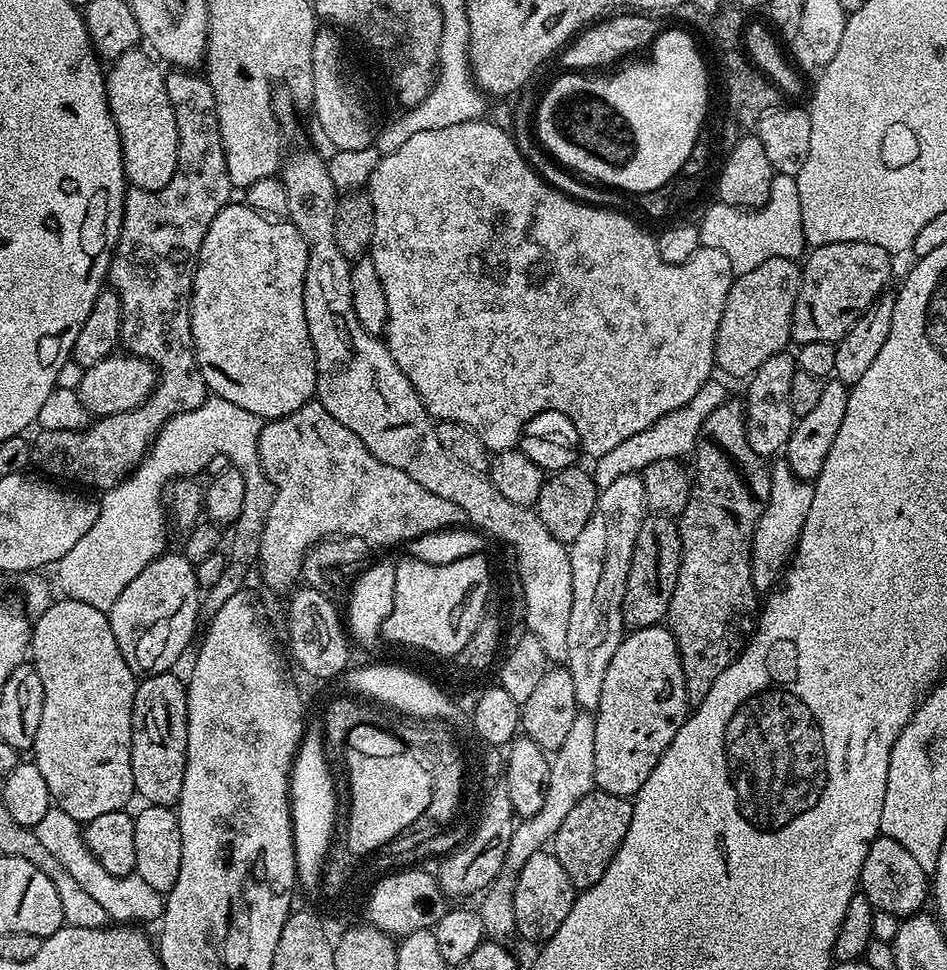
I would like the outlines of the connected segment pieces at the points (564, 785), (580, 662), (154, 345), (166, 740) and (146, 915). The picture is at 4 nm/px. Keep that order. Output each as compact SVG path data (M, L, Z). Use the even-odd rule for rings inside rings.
M577 711L574 718L574 726L570 726L570 734L566 734L566 738L562 738L562 742L551 753L548 761L548 785L546 786L546 798L542 802L542 810L538 810L538 814L523 817L513 827L512 834L508 838L508 849L506 850L503 871L501 871L491 884L485 888L481 898L481 904L478 904L478 911L482 918L483 930L485 935L496 943L507 943L508 938L514 936L516 931L516 919L514 918L514 889L517 885L516 875L522 870L522 866L526 864L527 859L531 858L535 852L541 851L551 841L552 835L558 830L558 826L562 826L562 822L566 818L566 814L570 814L570 810L578 802L582 802L582 798L586 798L586 794L590 794L596 788L596 779L594 778L594 730L596 729L596 718L591 711Z
M632 478L627 483L611 484L597 495L596 509L592 511L582 534L578 534L578 538L570 545L568 557L574 578L573 604L576 605L576 612L570 610L570 634L566 634L566 667L574 678L577 705L599 705L602 694L600 683L606 678L610 658L614 650L618 650L625 635L622 609L626 578L630 570L630 558L634 554L634 542L645 515L643 479ZM624 495L628 495L628 500L624 500Z
M172 70L165 75L166 94L170 94L170 106L174 110L174 122L178 126L174 178L170 178L170 182L166 182L162 190L151 192L129 187L125 191L120 237L116 239L116 247L112 249L112 260L108 264L106 277L111 291L116 292L122 302L120 344L128 347L125 349L131 355L141 356L156 367L156 389L148 395L145 404L139 404L129 412L93 419L85 428L37 431L36 440L34 436L31 441L32 464L40 467L45 472L41 472L45 477L55 478L57 481L69 480L72 484L89 484L92 488L100 488L99 490L114 488L131 476L143 462L156 435L168 419L202 406L210 396L208 384L202 378L200 364L196 360L196 350L192 347L192 277L196 261L200 258L202 242L214 218L233 199L234 189L226 166L222 134L218 130L214 90L203 75L195 75L198 74L192 70Z
M175 671L159 672L143 677L137 683L132 707L132 753L130 762L134 770L135 795L144 799L145 805L157 804L163 808L179 805L182 782L186 778L188 761L188 689L183 679L176 677Z
M53 806L46 812L45 817L36 824L33 832L38 842L45 846L54 858L58 858L62 866L73 875L77 883L89 892L97 903L104 907L109 919L116 922L136 923L161 921L166 912L166 898L152 886L147 885L142 877L136 873L127 876L114 876L100 864L99 860L89 849L85 835L79 821L76 821L61 808Z

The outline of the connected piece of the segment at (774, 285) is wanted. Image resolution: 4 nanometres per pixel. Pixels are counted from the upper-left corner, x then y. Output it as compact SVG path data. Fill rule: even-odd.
M779 256L762 262L762 266L754 266L754 270L739 273L733 279L716 335L715 367L719 371L721 368L726 375L743 381L745 378L751 377L752 373L758 370L758 366L762 366L762 362L766 362L766 358L770 358L770 354L778 354L789 347L788 344L792 340L794 302L798 298L801 271L801 265L797 261Z

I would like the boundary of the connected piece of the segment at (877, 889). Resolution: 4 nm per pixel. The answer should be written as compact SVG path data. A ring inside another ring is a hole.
M883 834L866 850L866 862L862 862L859 891L872 903L873 909L901 918L915 916L924 903L930 900L929 873L918 866L918 861L894 838Z

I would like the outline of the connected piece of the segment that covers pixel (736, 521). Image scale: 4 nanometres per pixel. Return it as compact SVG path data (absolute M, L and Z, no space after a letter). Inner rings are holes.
M716 448L694 450L700 454L700 466L694 470L688 501L678 517L680 569L666 617L678 646L688 703L692 706L710 694L718 674L743 652L746 633L757 615L758 593L752 585L752 535L759 518L752 496L736 480L736 472L724 464L724 456Z

